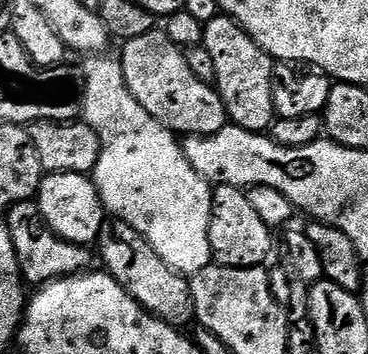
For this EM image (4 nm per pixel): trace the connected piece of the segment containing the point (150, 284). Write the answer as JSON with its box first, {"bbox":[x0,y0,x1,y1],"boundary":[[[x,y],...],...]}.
{"bbox":[98,218,193,325],"boundary":[[[113,218],[101,225],[99,247],[98,259],[99,262],[100,259],[104,262],[101,263],[103,270],[112,275],[114,281],[118,281],[118,285],[122,285],[122,289],[126,289],[126,293],[130,293],[130,297],[134,297],[134,301],[141,303],[151,315],[173,325],[193,322],[192,288],[189,280],[170,265],[166,265],[166,261],[162,261],[158,253],[154,253],[150,241],[142,237],[142,233],[120,219]]]}

